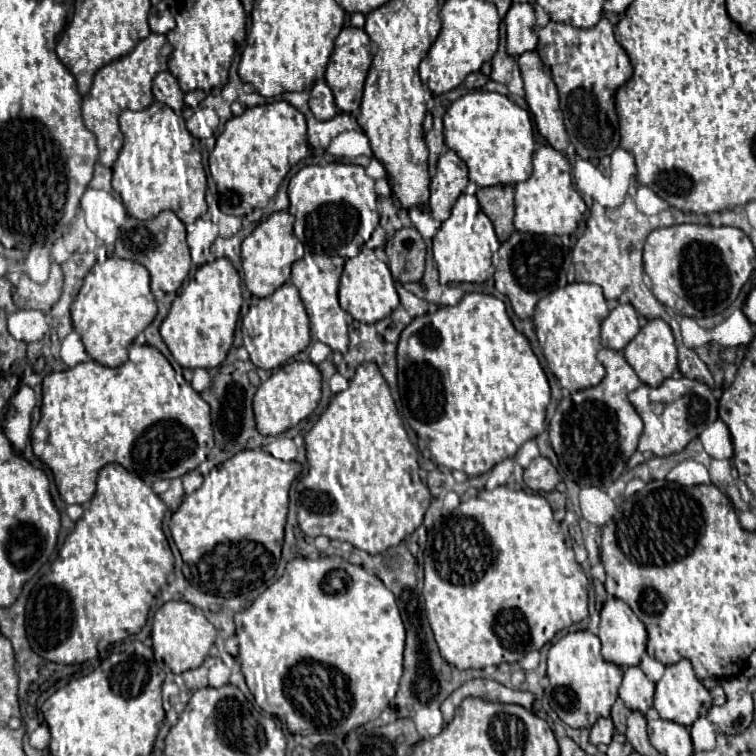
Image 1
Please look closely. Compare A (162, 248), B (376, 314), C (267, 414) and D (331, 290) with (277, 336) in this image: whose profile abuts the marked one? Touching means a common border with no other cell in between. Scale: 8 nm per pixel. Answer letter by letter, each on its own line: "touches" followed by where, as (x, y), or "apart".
A: apart
B: apart
C: touches (280, 365)
D: touches (304, 307)

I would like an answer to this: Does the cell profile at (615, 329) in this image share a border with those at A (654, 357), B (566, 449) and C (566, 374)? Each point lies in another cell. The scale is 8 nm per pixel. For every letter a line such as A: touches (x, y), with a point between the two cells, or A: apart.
A: touches (632, 337)
B: touches (611, 348)
C: touches (600, 329)

